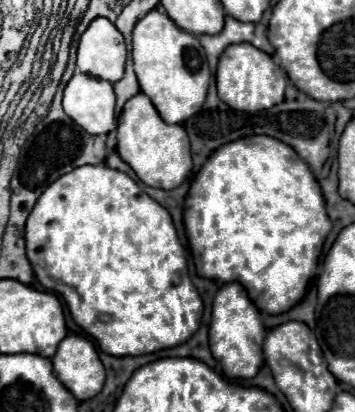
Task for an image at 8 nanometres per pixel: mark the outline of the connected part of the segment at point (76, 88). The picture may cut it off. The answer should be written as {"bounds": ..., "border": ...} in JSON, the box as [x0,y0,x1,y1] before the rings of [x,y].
{"bounds":[64,71,116,135],"border":[[[76,71],[64,89],[64,111],[84,131],[106,135],[116,129],[112,83]]]}

